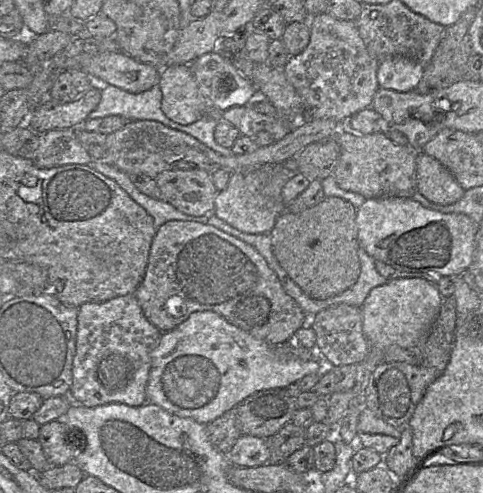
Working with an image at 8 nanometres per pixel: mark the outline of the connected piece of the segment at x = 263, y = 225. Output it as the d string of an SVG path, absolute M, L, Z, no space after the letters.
M231 173L231 178L227 187L217 195L214 214L239 231L249 234L269 234L272 231L277 218L286 211L286 205L283 203L282 199L282 204L279 204L278 207L266 207L267 200L262 195L259 193L253 194L249 191L249 187L245 182L245 174L246 173Z

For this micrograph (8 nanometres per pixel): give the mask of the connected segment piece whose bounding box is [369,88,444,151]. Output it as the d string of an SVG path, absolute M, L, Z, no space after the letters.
M378 88L373 102L369 108L379 113L391 126L403 133L409 146L421 151L424 145L433 139L444 128L444 114L437 112L436 103L442 99L430 94L420 94L417 91L397 92L384 88Z

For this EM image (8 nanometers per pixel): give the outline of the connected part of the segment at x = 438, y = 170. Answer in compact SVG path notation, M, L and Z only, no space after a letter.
M419 153L416 160L416 190L430 202L443 206L459 201L465 193L453 174L425 153Z

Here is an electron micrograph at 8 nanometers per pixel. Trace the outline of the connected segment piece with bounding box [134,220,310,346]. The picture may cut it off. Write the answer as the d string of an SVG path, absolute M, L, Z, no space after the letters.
M171 220L156 229L150 248L149 259L144 278L134 294L142 308L144 316L161 332L167 332L174 329L194 312L214 311L226 319L229 323L248 332L252 336L273 346L283 346L287 343L294 343L293 336L295 332L301 327L307 325L310 320L310 317L302 310L297 302L285 292L276 273L268 266L265 259L254 247L214 226L200 224L197 222Z

